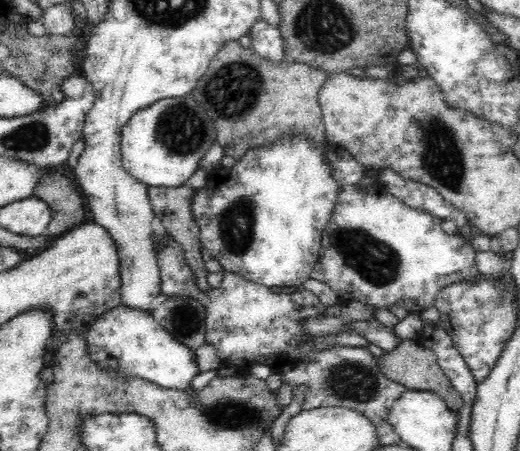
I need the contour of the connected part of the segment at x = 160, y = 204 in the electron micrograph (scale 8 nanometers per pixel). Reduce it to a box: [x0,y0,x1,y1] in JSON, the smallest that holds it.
[148,186,212,293]

